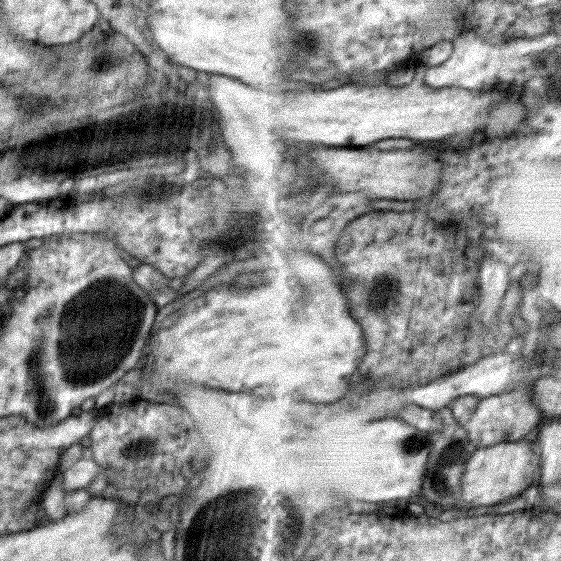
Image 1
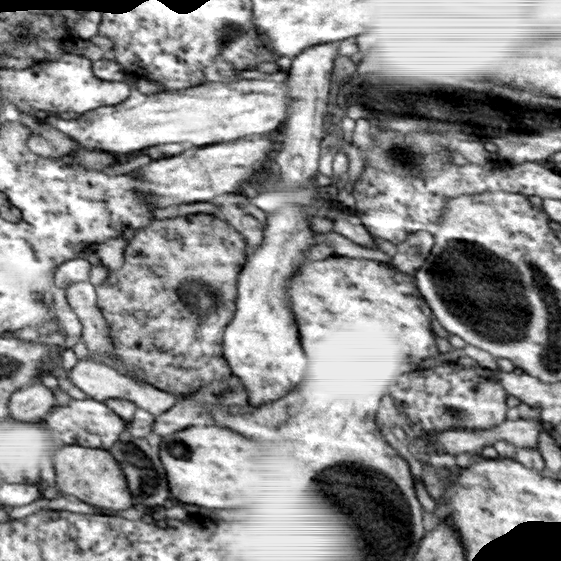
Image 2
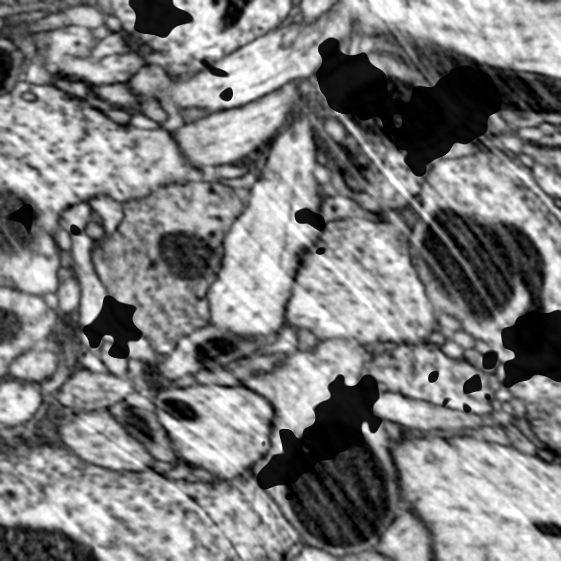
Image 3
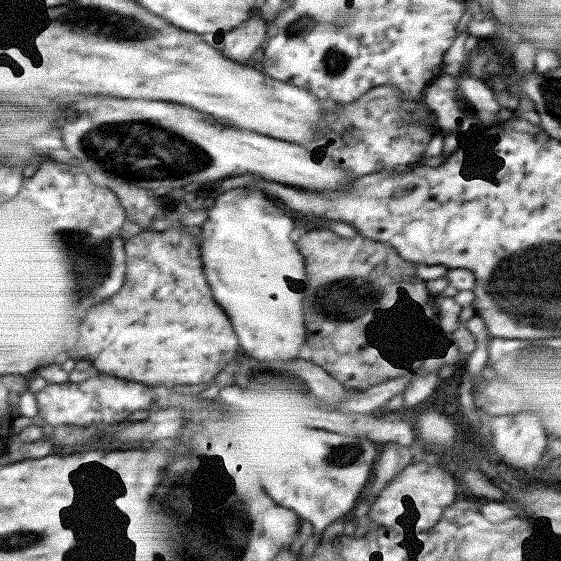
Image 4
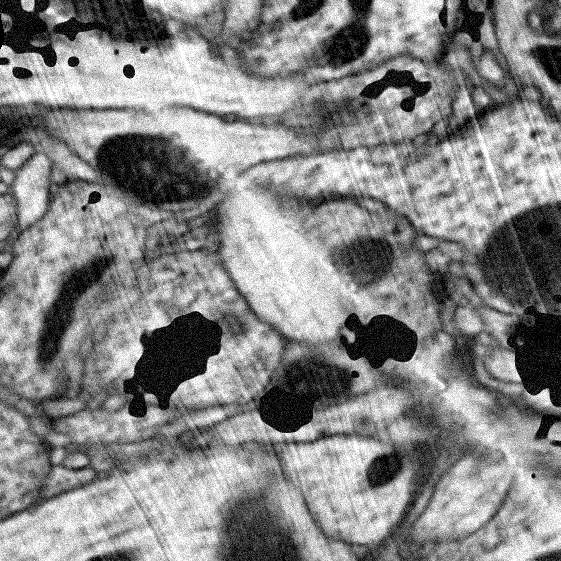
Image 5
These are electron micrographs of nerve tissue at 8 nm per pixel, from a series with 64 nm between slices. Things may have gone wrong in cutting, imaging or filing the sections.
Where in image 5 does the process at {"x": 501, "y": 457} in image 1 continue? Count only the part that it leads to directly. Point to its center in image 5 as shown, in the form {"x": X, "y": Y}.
{"x": 467, "y": 496}

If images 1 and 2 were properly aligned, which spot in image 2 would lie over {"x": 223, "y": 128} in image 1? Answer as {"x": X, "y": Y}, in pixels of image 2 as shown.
{"x": 324, "y": 99}

